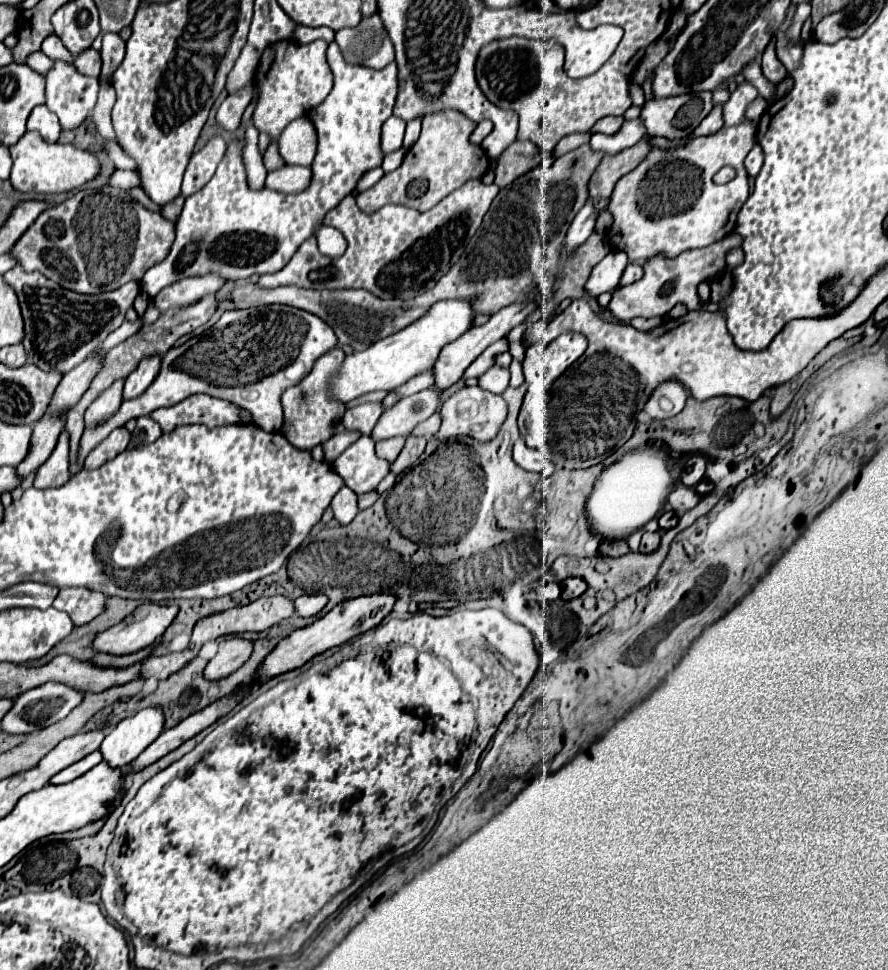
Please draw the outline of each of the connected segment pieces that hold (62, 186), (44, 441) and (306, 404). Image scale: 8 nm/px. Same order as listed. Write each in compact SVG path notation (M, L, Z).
M25 132L21 136L21 144L15 144L9 148L13 158L13 170L11 170L11 186L19 192L39 192L39 194L61 194L75 190L87 182L91 182L99 170L99 160L83 148L77 148L73 144L49 144L41 140L37 132Z
M45 414L39 422L35 422L33 446L29 450L29 456L21 462L21 466L17 466L17 472L21 472L23 478L35 472L45 462L45 458L53 452L63 428L65 428L65 414L63 416Z
M339 346L325 352L319 360L315 360L311 372L301 380L301 384L287 388L281 394L281 404L283 404L283 430L281 432L295 448L311 450L317 444L327 442L335 434L335 422L343 418L345 406L333 404L333 400L325 396L325 376L329 376L329 372L333 372L333 368L337 368L337 364L341 364L343 358L345 354Z

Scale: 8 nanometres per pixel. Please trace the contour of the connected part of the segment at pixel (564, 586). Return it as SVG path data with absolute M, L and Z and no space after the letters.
M567 578L561 582L561 600L573 600L587 590L585 580L581 578Z

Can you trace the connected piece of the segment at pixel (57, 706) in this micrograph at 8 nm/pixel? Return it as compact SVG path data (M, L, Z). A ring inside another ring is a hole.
M47 682L43 686L37 686L25 694L21 694L19 698L15 698L15 706L7 712L7 716L1 720L1 724L5 724L5 732L13 732L13 734L31 734L35 730L41 730L41 720L43 720L43 728L51 726L59 720L63 720L75 706L79 706L83 700L83 692L61 684L61 682Z

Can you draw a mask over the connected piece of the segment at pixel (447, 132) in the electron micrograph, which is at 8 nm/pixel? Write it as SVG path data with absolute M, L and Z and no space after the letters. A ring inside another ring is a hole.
M439 110L433 114L425 114L421 136L407 152L403 164L395 172L385 174L385 178L381 178L373 188L357 194L357 206L367 214L379 210L385 204L403 204L415 210L431 210L435 204L439 204L445 196L449 196L453 190L463 186L467 180L481 178L489 168L489 156L483 152L481 146L469 142L473 130L475 130L475 122L469 120L465 114L461 114L459 110Z

